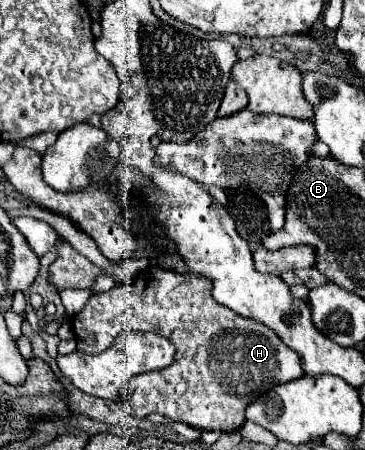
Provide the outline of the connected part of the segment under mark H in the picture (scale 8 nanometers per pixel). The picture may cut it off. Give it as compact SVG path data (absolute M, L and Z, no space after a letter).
M152 267L146 269L144 273L138 273L132 285L120 283L106 293L92 295L84 305L84 309L70 319L70 325L78 341L78 351L84 353L102 353L104 349L108 349L108 345L116 341L120 333L126 331L154 331L162 337L168 337L176 345L174 365L162 371L136 375L130 379L130 383L124 385L122 399L126 399L132 415L146 417L150 413L158 413L172 421L196 427L200 431L218 429L232 433L238 431L246 421L244 411L252 401L256 401L260 395L268 393L272 387L280 383L304 377L300 357L296 355L296 351L288 349L280 341L280 337L264 323L246 319L218 305L212 299L210 289L212 285L208 285L208 281L204 281L202 277Z

